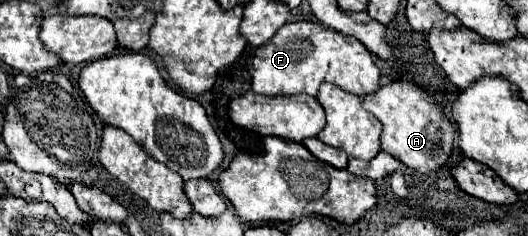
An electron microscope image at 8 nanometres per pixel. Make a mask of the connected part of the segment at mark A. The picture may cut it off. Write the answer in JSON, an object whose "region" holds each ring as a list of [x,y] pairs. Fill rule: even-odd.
{"region":[[[389,82],[377,92],[365,96],[365,110],[383,122],[381,150],[401,160],[407,168],[431,176],[447,164],[453,154],[455,130],[445,112],[435,104],[433,96],[411,82]]]}

